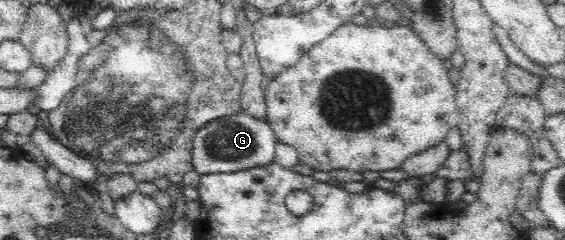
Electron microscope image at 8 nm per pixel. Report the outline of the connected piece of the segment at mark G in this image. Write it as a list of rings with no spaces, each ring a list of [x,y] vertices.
[[[244,109],[233,115],[211,119],[197,129],[192,142],[192,165],[200,175],[230,173],[255,168],[273,162],[278,142],[266,120],[251,117]]]

